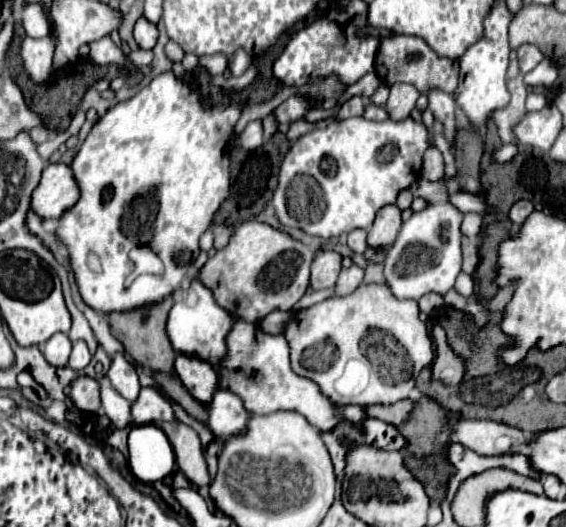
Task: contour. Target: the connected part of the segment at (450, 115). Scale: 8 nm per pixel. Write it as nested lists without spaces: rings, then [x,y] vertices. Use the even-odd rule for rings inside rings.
[[[439,88],[429,90],[425,96],[429,100],[429,108],[435,114],[435,120],[441,120],[445,124],[445,136],[451,142],[455,138],[455,132],[457,132],[457,126],[455,126],[455,100],[453,100],[453,96],[443,92],[443,90],[439,90]]]

